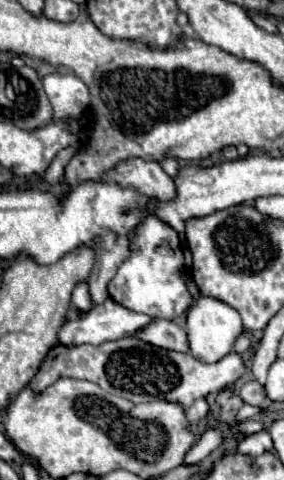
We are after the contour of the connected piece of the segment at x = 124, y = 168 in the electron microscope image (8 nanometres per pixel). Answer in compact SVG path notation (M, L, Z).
M129 157L127 161L119 161L113 169L105 173L107 181L119 183L123 187L133 187L141 195L157 197L167 201L175 197L173 179L161 169L157 161L143 161L141 157Z

